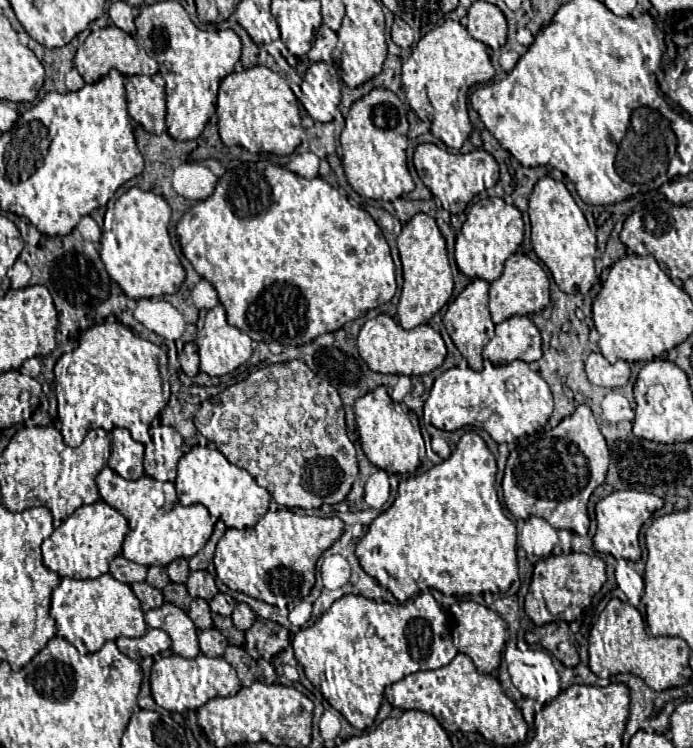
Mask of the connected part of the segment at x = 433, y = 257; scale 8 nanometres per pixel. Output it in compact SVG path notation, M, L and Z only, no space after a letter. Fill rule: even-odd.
M424 213L414 215L398 235L398 251L404 267L404 285L400 293L396 321L402 329L412 329L416 325L428 323L448 303L454 281L446 255L446 241L432 217Z

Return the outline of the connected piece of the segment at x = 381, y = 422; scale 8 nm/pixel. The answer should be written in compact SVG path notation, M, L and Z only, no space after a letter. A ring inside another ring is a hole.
M376 387L372 393L360 397L354 405L356 429L360 445L366 457L386 473L414 473L420 465L420 453L424 451L424 439L418 427L412 425L408 413L400 403L392 401L386 387Z

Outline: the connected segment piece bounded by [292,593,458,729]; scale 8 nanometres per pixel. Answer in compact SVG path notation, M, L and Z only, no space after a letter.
M420 593L402 605L376 603L360 595L344 595L334 601L334 605L312 627L300 629L292 641L292 647L310 683L356 729L368 729L374 723L386 685L422 669L440 669L458 653L446 625L446 615L430 593Z

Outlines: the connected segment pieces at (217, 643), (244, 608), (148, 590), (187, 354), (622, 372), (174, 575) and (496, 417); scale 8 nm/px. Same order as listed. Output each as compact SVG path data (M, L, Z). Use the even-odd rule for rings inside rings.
M208 629L208 631L200 631L200 651L208 657L222 657L224 651L228 647L226 637L218 631L218 629Z
M240 603L240 605L234 609L234 613L232 613L234 625L236 625L238 629L242 629L242 631L250 629L252 623L254 623L254 619L256 619L256 617L254 617L252 609L250 609L246 603Z
M134 583L134 585L132 585L132 591L134 591L134 595L140 599L144 613L150 611L150 609L160 607L160 605L164 603L162 593L160 593L158 589L154 589L152 585L148 585L148 583Z
M194 342L184 345L184 349L179 353L178 359L181 370L188 377L194 377L198 373L198 347L194 345Z
M590 353L586 359L586 373L590 383L600 387L622 387L630 379L630 365L626 361L608 363L600 353Z
M176 559L176 561L172 561L172 563L166 567L166 571L168 571L170 581L174 581L174 583L186 583L186 579L188 579L188 575L190 575L188 559Z
M486 361L482 371L474 371L468 365L458 365L434 381L424 403L424 413L438 429L456 431L472 425L488 431L496 443L510 443L546 425L552 415L552 393L538 371L524 361L512 361L510 365L500 367Z

